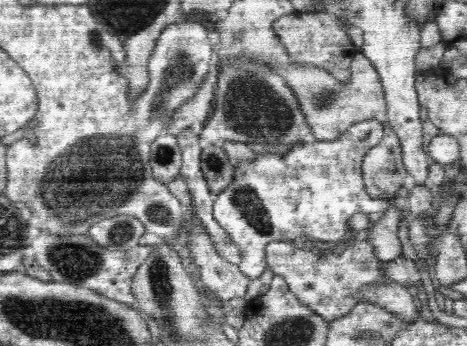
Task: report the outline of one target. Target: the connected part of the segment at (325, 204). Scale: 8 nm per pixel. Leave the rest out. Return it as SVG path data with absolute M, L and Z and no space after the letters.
M365 121L353 124L338 140L313 144L299 144L289 152L273 153L256 151L249 162L235 165L235 179L223 191L216 194L212 213L217 223L223 227L228 238L240 252L239 269L249 280L261 276L268 266L265 248L275 241L293 240L297 236L304 237L308 242L320 245L337 246L345 236L348 220L357 212L371 215L387 210L389 204L385 200L369 196L361 177L361 162L373 146L379 144L383 136L382 125L377 121Z

